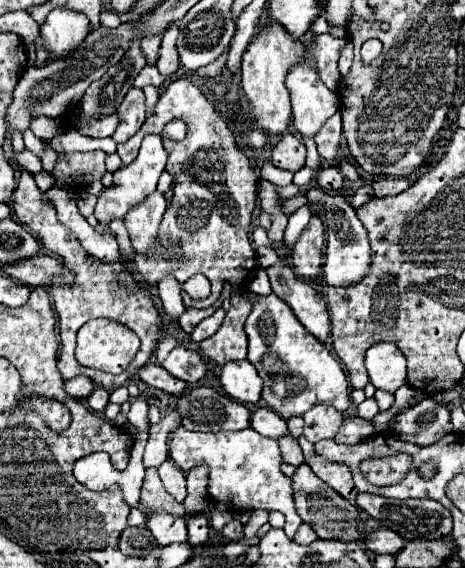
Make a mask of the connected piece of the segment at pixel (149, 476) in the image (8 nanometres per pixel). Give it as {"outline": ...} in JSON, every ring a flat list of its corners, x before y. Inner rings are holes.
{"outline":[[157,469,145,471,145,481,141,489,141,505,151,511,165,511,175,517,183,517,183,505,177,503,163,487]]}

